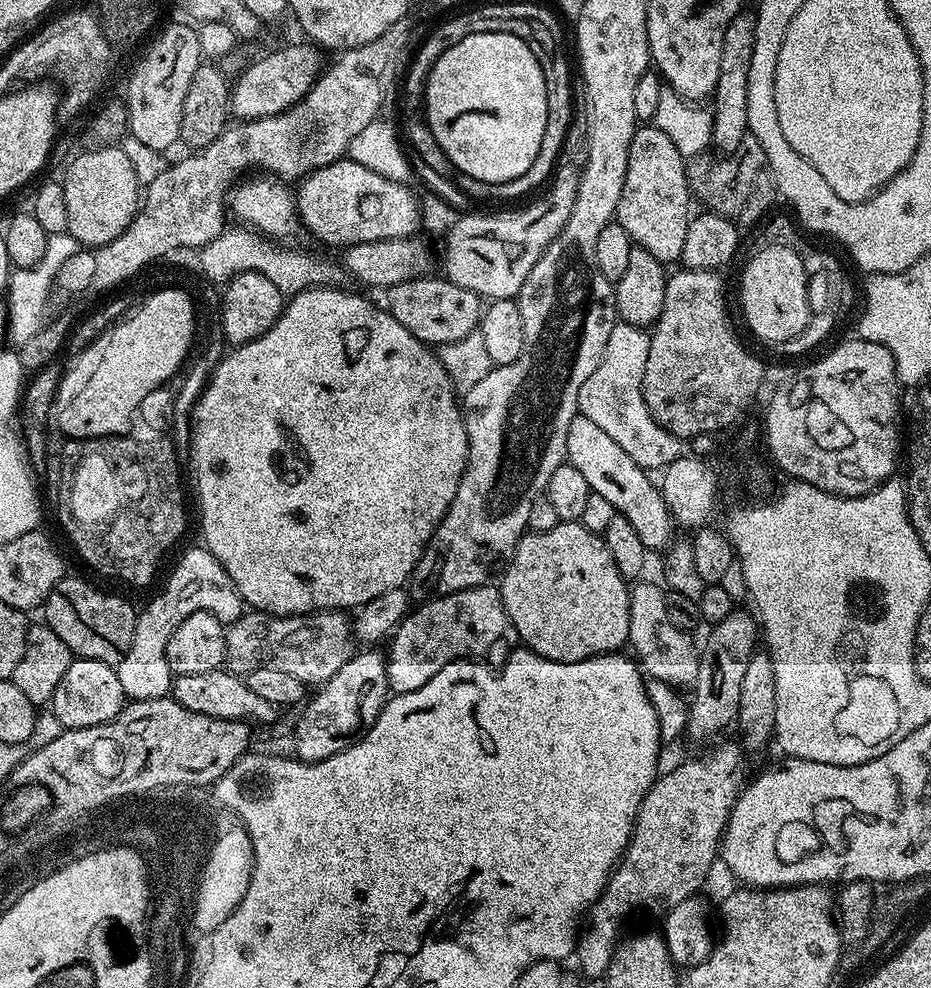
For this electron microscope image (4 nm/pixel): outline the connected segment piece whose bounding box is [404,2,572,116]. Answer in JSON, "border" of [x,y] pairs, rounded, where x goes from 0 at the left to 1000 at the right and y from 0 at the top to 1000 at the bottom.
{"border":[[[528,2],[520,4],[513,8],[503,10],[492,16],[488,16],[477,21],[473,26],[468,27],[452,45],[449,53],[446,55],[440,69],[434,79],[434,103],[438,110],[443,111],[454,102],[455,90],[459,89],[460,77],[465,71],[465,67],[469,65],[470,59],[475,57],[485,47],[496,39],[505,37],[507,34],[528,34],[528,33],[548,33],[553,37],[561,38],[565,43],[571,54],[579,59],[580,65],[584,66],[584,81],[588,83],[588,115],[590,117],[609,117],[613,114],[614,106],[612,106],[612,87],[607,75],[604,73],[606,67],[602,63],[595,63],[599,57],[597,51],[602,50],[602,26],[595,13],[588,5],[586,7],[571,2]]]}

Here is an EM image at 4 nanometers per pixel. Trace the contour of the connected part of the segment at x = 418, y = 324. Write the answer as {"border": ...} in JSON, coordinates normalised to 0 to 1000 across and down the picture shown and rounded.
{"border":[[[456,277],[448,283],[427,285],[427,289],[416,291],[415,311],[418,318],[427,322],[427,326],[432,326],[432,330],[436,330],[436,334],[454,348],[472,350],[492,346],[512,335],[518,315],[517,301],[472,278],[464,278]]]}

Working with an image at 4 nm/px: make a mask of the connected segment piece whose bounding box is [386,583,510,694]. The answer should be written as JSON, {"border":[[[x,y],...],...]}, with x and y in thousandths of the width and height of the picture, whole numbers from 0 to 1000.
{"border":[[[527,590],[515,591],[511,595],[502,595],[495,599],[489,599],[482,603],[468,603],[456,609],[452,615],[447,615],[437,620],[434,627],[431,628],[429,634],[425,635],[424,640],[421,641],[419,647],[415,652],[415,667],[417,669],[417,694],[422,701],[429,702],[432,700],[439,700],[440,698],[449,698],[453,694],[458,694],[458,690],[462,690],[462,686],[466,686],[466,682],[470,682],[470,678],[475,678],[475,674],[479,674],[489,668],[496,668],[499,666],[516,666],[519,660],[524,660],[541,643],[547,643],[548,633],[546,631],[546,618],[539,613],[539,605],[537,604],[536,594],[530,593]]]}

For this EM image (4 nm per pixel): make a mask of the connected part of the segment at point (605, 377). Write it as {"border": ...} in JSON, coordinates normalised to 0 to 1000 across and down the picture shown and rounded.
{"border":[[[664,326],[655,334],[655,346],[651,346],[651,354],[638,379],[634,379],[634,383],[625,387],[625,395],[621,395],[622,420],[634,423],[638,431],[643,431],[649,438],[655,439],[655,443],[660,443],[660,447],[664,447],[664,451],[668,451],[668,455],[672,455],[672,460],[681,464],[684,472],[693,476],[707,473],[709,466],[711,469],[708,474],[710,471],[722,470],[733,452],[730,442],[720,439],[707,429],[696,413],[689,412],[687,417],[675,417],[673,411],[666,409],[666,405],[679,405],[682,401],[684,404],[684,394],[682,397],[681,394],[675,393],[675,389],[681,388],[682,385],[684,388],[689,384],[690,370],[697,358],[697,337],[679,328]]]}

